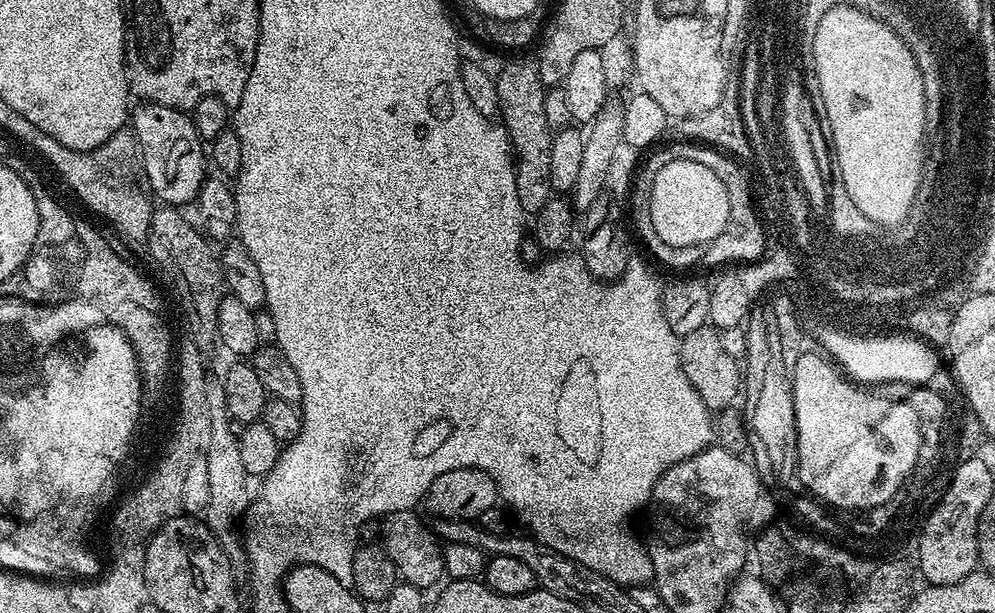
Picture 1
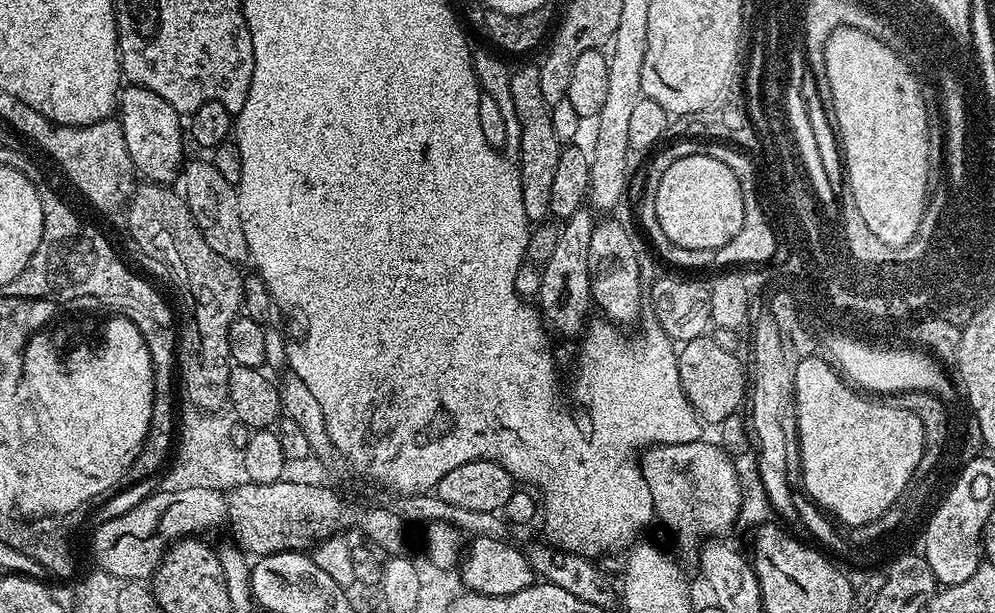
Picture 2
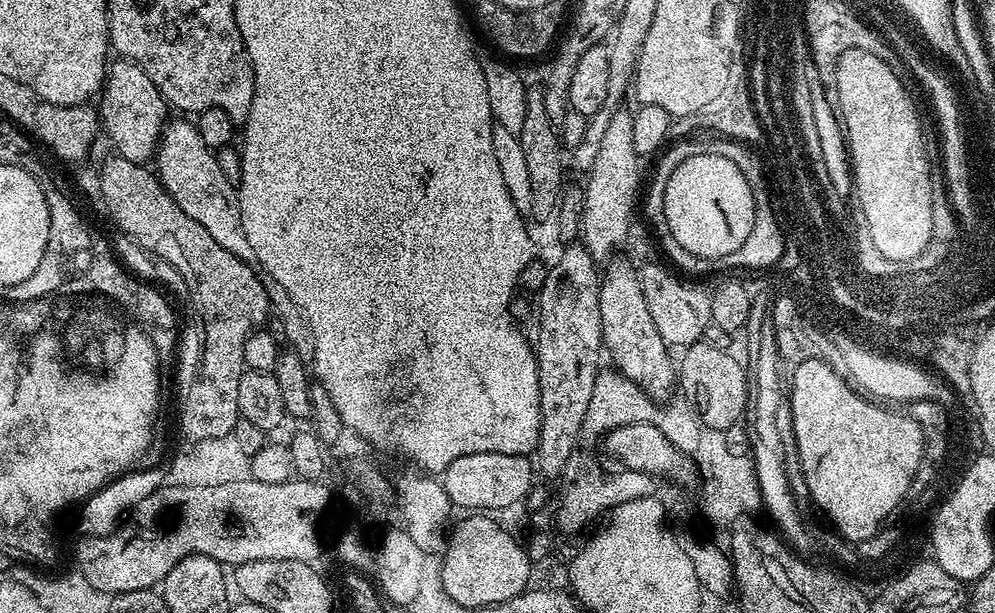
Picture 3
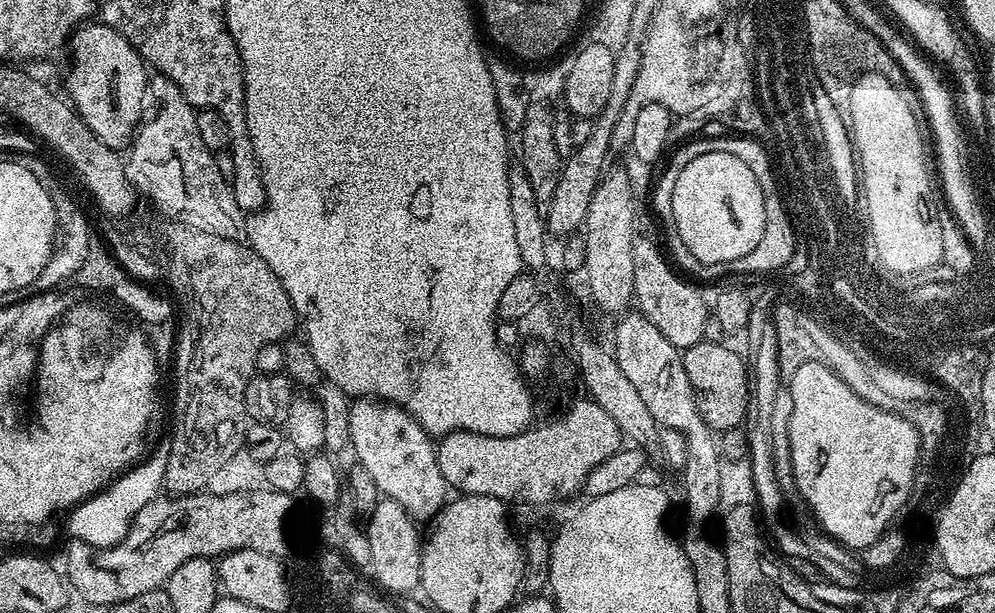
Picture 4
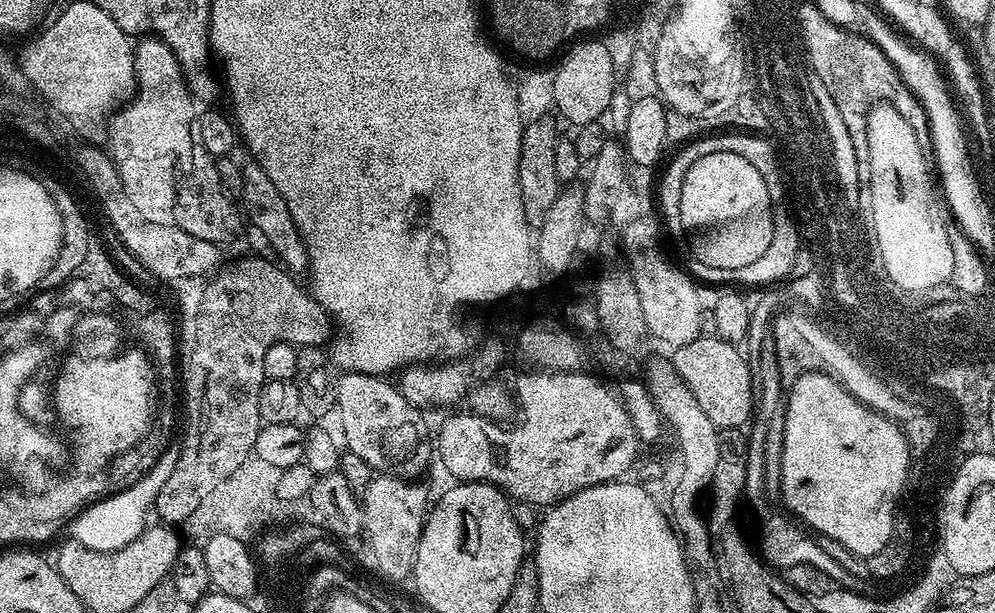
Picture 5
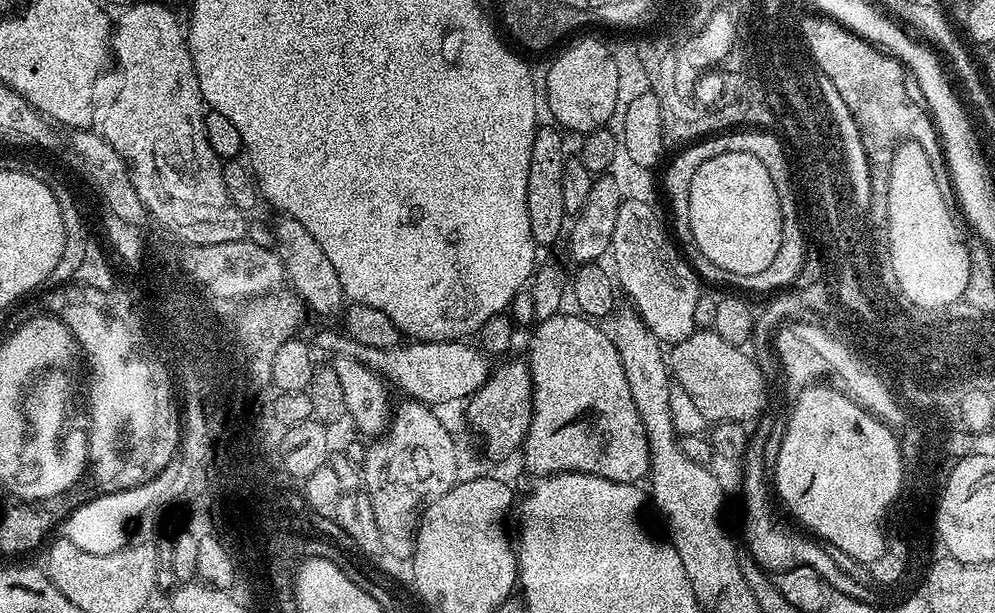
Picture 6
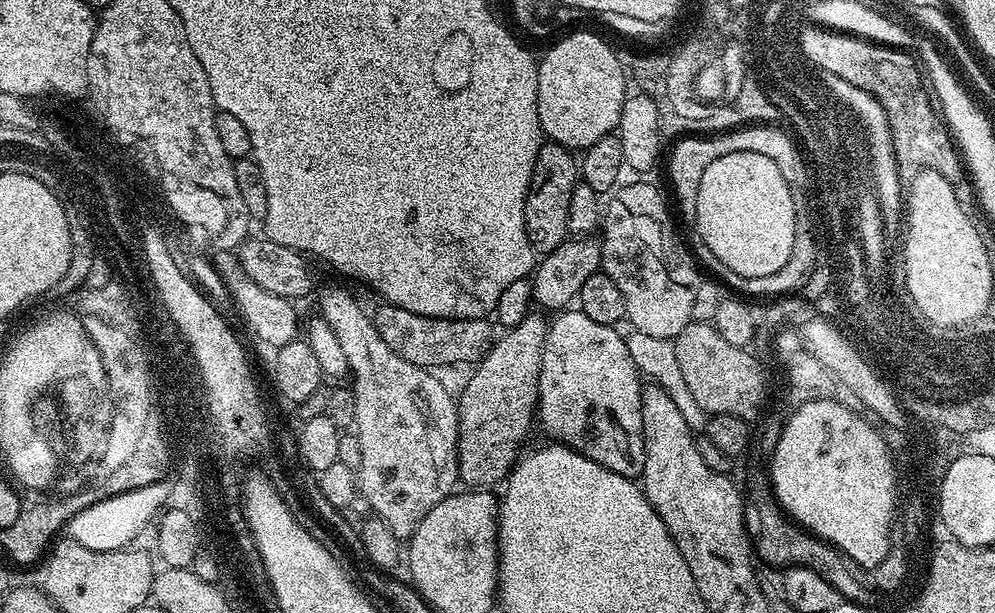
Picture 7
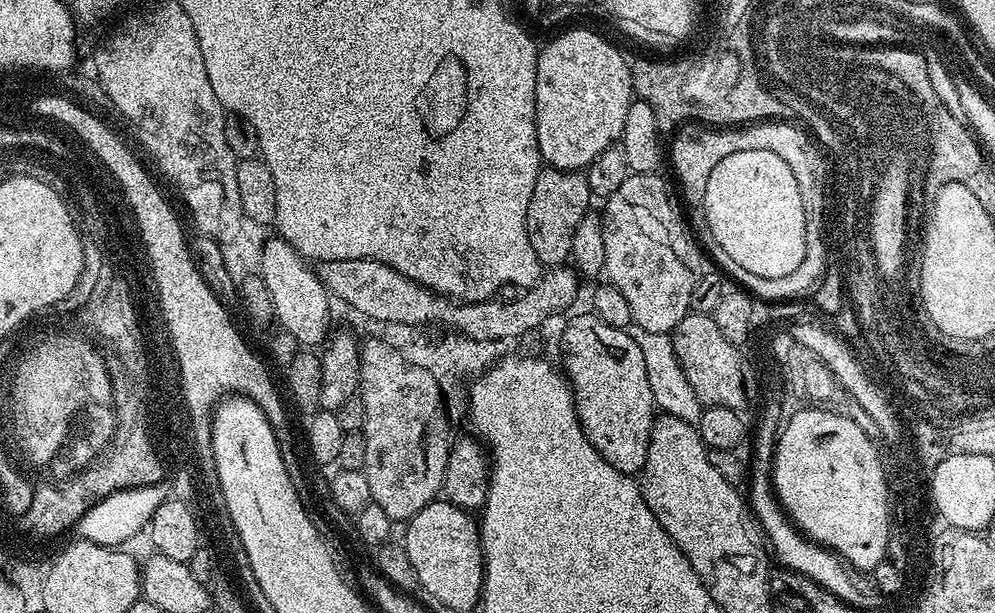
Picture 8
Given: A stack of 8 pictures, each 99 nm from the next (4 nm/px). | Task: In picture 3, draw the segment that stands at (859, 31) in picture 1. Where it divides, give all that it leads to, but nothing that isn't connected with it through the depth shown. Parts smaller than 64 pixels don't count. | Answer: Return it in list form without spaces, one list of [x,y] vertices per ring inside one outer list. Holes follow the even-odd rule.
[[[862,49],[846,50],[836,66],[840,119],[846,133],[854,195],[857,200],[864,200],[866,222],[872,224],[873,237],[880,244],[880,252],[888,252],[888,256],[904,260],[905,257],[916,256],[916,252],[924,248],[924,240],[928,240],[928,172],[921,170],[920,131],[914,127],[921,113],[912,105],[911,98],[900,92],[904,84],[896,75],[897,69]]]

